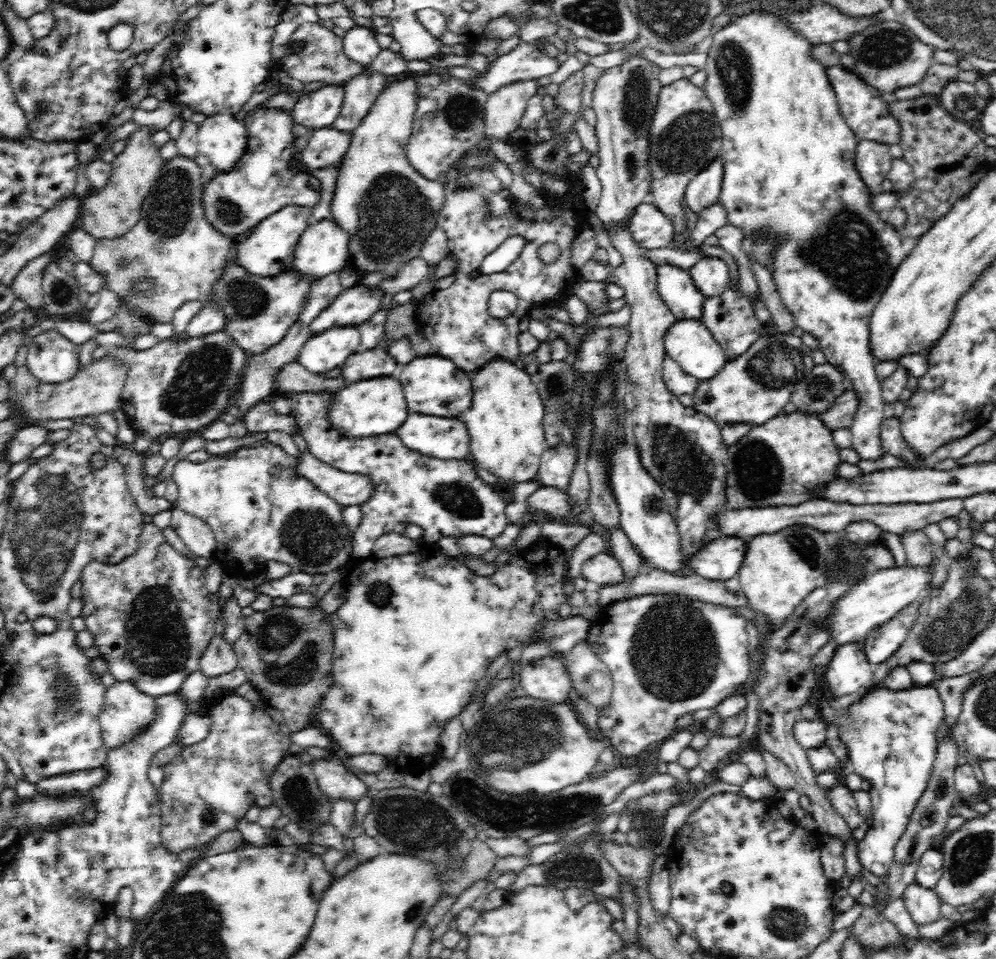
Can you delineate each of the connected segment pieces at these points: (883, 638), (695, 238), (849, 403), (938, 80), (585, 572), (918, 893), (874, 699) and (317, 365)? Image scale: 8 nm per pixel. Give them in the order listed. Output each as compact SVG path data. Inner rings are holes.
M898 619L873 629L863 640L867 659L874 666L886 662L906 641L908 632Z
M718 202L712 206L708 206L702 212L697 214L696 226L691 233L691 239L682 240L681 243L675 242L671 247L681 250L689 250L692 247L700 247L700 244L708 236L712 236L715 232L728 224L726 208L722 203Z
M845 390L826 410L806 413L806 415L816 417L826 425L826 428L834 432L841 428L850 428L857 408L858 397L856 397L856 393Z
M932 63L918 86L920 86L923 95L938 98L950 82L974 83L978 78L977 71L960 70L957 66Z
M601 553L589 559L582 568L582 576L590 585L604 585L613 589L625 580L622 564L610 553Z
M911 883L903 892L903 899L914 926L932 924L940 920L940 899L932 889Z
M884 682L874 683L866 687L851 698L841 700L845 705L838 705L831 687L824 688L824 696L820 700L818 718L826 726L836 726L840 741L848 749L848 762L844 762L839 774L856 774L858 778L868 782L870 802L872 803L873 822L871 827L864 832L864 838L857 842L858 856L862 866L876 876L884 877L892 866L894 858L894 844L906 830L906 824L926 790L932 775L933 762L936 760L938 750L936 744L936 728L946 720L941 695L935 686L914 686L904 690L892 690Z
M335 326L310 337L301 348L298 363L310 373L330 373L341 368L347 358L360 349L360 342L357 327Z

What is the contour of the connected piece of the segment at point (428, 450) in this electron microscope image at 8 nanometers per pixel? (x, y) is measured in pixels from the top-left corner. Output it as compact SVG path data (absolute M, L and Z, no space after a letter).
M418 412L408 414L404 424L395 432L404 446L417 453L443 461L450 459L467 460L470 455L469 434L464 421L459 418L440 418Z

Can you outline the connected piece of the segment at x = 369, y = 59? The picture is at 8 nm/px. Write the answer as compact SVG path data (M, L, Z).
M352 23L352 28L344 34L344 53L362 66L370 65L381 52L376 36L370 28Z

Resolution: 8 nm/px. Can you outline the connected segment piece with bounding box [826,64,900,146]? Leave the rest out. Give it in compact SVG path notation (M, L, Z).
M842 64L826 67L826 77L829 85L832 86L833 93L836 94L842 116L859 140L866 139L886 146L898 143L900 127L898 127L898 121L888 111L889 98L882 96L872 86L863 82L852 70L844 68Z

